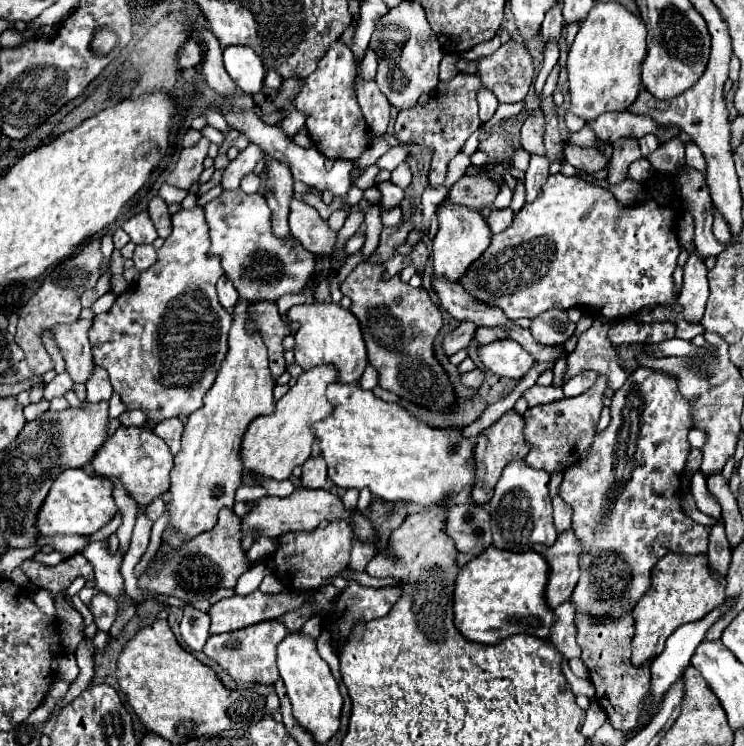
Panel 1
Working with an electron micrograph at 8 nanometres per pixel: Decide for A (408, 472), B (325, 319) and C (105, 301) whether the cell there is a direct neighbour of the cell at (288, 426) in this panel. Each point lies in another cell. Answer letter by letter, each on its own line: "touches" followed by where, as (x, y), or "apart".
A: touches (329, 413)
B: touches (326, 365)
C: apart

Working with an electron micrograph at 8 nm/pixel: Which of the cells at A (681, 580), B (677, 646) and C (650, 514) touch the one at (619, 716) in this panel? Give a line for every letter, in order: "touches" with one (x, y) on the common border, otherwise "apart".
A: touches (630, 645)
B: touches (650, 681)
C: touches (602, 619)

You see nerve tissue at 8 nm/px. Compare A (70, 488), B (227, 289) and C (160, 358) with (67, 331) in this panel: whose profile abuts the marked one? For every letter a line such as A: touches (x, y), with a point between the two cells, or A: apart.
A: apart
B: apart
C: touches (90, 344)

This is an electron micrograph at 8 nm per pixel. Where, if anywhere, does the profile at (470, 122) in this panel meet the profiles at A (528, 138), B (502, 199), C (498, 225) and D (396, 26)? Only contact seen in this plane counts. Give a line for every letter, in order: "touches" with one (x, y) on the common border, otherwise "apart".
A: apart
B: apart
C: apart
D: touches (420, 98)

